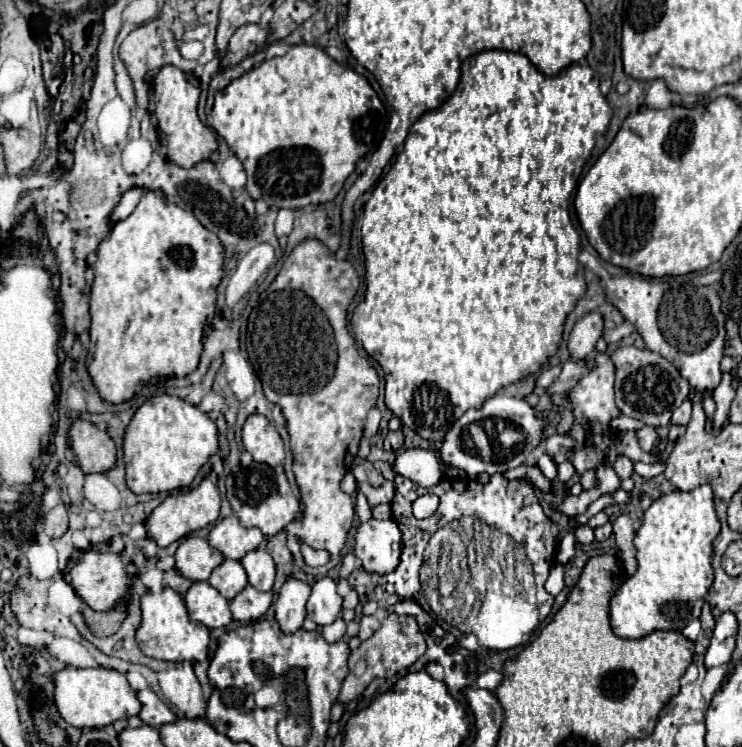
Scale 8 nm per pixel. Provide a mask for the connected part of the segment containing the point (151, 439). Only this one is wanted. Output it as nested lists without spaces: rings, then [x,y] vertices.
[[[152,396],[132,416],[124,432],[126,486],[134,494],[158,494],[186,488],[202,464],[218,450],[216,424],[196,406],[176,396]]]

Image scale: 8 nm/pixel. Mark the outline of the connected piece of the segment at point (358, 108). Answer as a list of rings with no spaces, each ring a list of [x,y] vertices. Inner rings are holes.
[[[296,44],[284,56],[264,60],[258,68],[232,80],[228,88],[218,92],[210,126],[242,162],[248,176],[246,190],[254,200],[262,198],[268,206],[296,210],[334,200],[344,180],[354,172],[356,162],[370,154],[382,140],[388,114],[364,76],[338,64],[318,46]]]

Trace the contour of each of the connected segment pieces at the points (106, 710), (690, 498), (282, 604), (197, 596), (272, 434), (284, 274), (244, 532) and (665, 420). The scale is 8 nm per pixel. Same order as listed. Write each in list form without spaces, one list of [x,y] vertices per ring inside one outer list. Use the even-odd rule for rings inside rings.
[[[64,668],[52,674],[54,704],[60,716],[76,728],[100,728],[140,712],[140,702],[124,674],[110,668]]]
[[[710,484],[698,486],[692,492],[674,490],[670,494],[662,494],[652,502],[652,506],[644,512],[642,526],[634,536],[638,570],[630,576],[612,596],[610,600],[610,626],[612,632],[620,638],[642,638],[654,630],[682,630],[692,620],[698,620],[700,610],[704,606],[704,596],[714,580],[710,556],[712,556],[712,540],[720,532],[720,522],[714,510],[712,488]]]
[[[288,578],[280,588],[278,598],[274,602],[274,610],[282,632],[296,632],[302,628],[302,622],[306,618],[308,592],[310,586],[296,578]]]
[[[194,582],[184,594],[184,604],[190,618],[208,628],[222,628],[232,622],[228,600],[208,582]]]
[[[250,414],[246,418],[242,426],[242,444],[256,462],[264,462],[268,466],[278,466],[284,462],[284,442],[262,414]]]
[[[316,238],[302,240],[284,260],[276,280],[260,294],[258,304],[252,308],[248,316],[246,328],[246,350],[248,358],[256,368],[264,396],[270,402],[276,402],[282,408],[286,418],[286,428],[290,434],[292,448],[292,470],[296,476],[296,484],[300,488],[302,514],[298,514],[286,528],[286,546],[290,548],[294,562],[308,574],[326,576],[330,568],[340,562],[340,550],[346,542],[348,530],[354,520],[354,500],[346,492],[340,490],[340,480],[350,470],[354,454],[350,448],[358,448],[362,438],[366,412],[376,406],[380,392],[380,378],[376,368],[358,354],[356,342],[346,328],[346,308],[352,302],[358,290],[358,274],[348,260],[336,260],[334,254]],[[298,540],[304,540],[314,550],[326,550],[330,554],[328,564],[324,566],[308,566],[300,554]]]
[[[234,514],[216,522],[208,534],[208,544],[232,560],[240,560],[246,552],[256,550],[262,540],[264,534],[258,528],[244,528]]]
[[[622,346],[612,354],[616,364],[616,404],[624,416],[636,418],[648,426],[668,426],[672,412],[688,398],[690,384],[680,376],[678,368],[652,350]]]

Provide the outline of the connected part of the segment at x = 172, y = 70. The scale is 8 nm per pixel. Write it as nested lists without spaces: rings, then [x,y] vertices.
[[[164,66],[152,84],[152,114],[156,116],[158,136],[166,146],[166,156],[180,164],[182,168],[192,168],[192,164],[198,164],[200,160],[208,160],[212,152],[218,150],[216,134],[204,126],[196,114],[200,98],[200,84],[188,76],[186,72],[178,70],[176,66]]]

